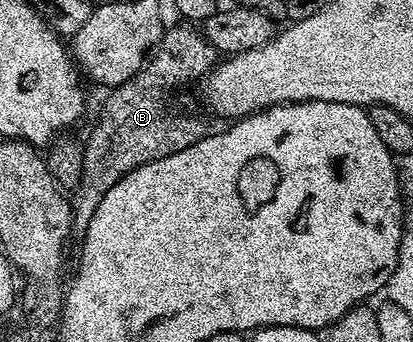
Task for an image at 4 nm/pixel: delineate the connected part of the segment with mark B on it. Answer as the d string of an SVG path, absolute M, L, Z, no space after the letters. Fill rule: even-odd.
M180 22L177 28L169 27L165 31L158 47L134 78L107 93L100 117L84 144L80 184L70 192L73 233L82 234L87 230L90 218L94 218L94 210L98 210L98 202L106 198L106 190L122 182L130 170L178 154L178 150L186 150L186 146L194 146L194 142L203 138L206 134L203 122L192 116L184 117L180 112L168 113L168 100L164 96L178 91L183 84L207 77L217 63L216 48L205 38L203 31L191 23Z

